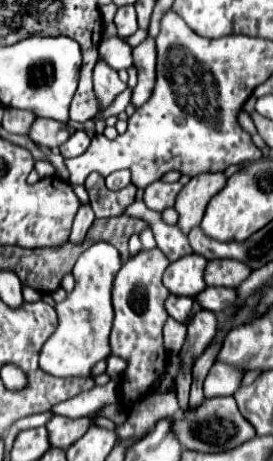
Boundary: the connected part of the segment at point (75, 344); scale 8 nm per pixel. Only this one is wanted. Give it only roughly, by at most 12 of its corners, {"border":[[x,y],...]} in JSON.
{"border":[[98,243],[74,265],[40,367],[88,377],[108,357],[116,247]]}

